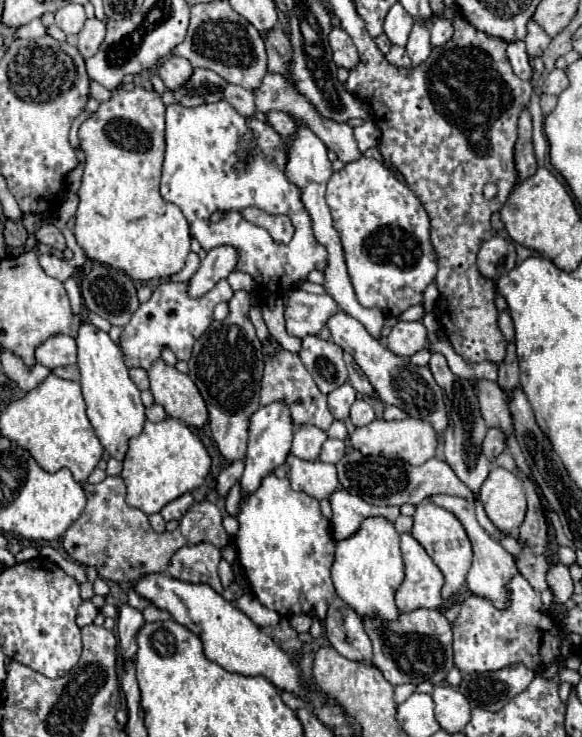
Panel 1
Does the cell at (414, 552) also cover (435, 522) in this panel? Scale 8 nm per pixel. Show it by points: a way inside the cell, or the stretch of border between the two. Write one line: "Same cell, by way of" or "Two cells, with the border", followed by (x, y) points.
Two cells, with the border (411, 532), (414, 539), (426, 549), (426, 553), (430, 555), (434, 563), (440, 568), (442, 575), (444, 575), (445, 583), (441, 594), (447, 604)

